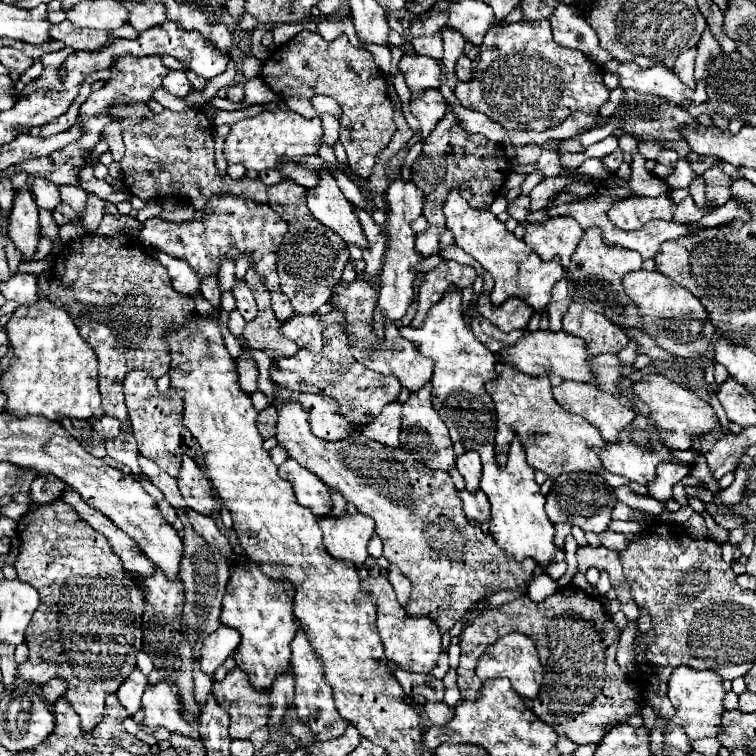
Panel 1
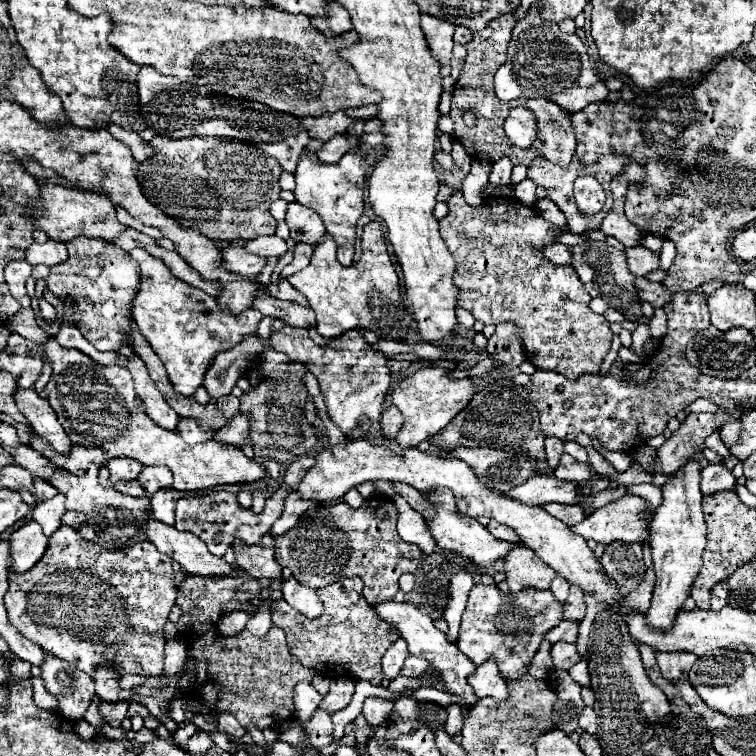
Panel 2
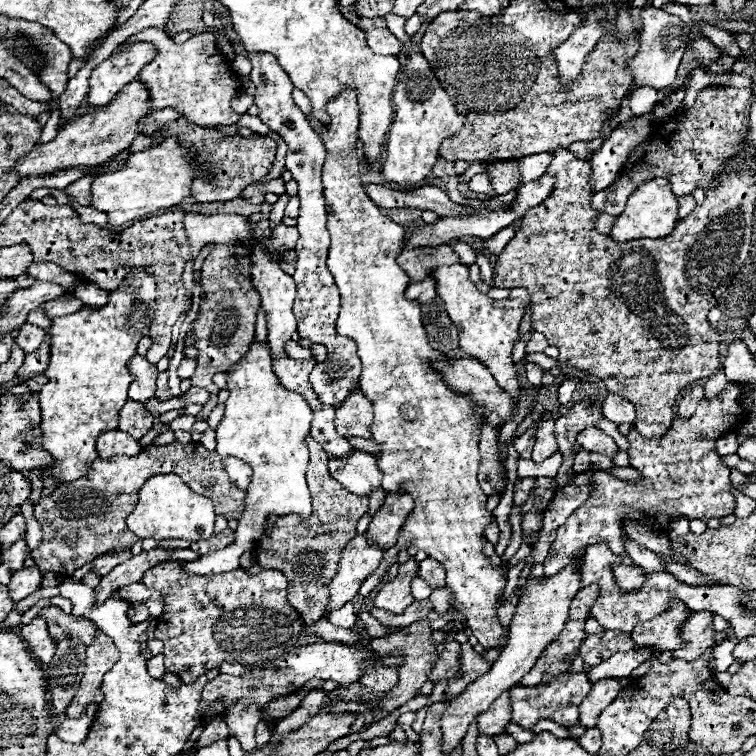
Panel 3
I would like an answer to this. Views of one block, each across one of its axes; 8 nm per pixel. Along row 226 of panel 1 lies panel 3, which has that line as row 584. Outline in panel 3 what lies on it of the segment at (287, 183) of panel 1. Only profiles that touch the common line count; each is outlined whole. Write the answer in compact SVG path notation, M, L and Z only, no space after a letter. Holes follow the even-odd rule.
M310 434L306 436L306 446L310 450L306 480L312 494L312 516L304 522L300 522L296 514L278 518L272 532L256 542L254 554L260 568L280 570L288 578L288 602L302 614L304 624L310 626L328 616L328 582L336 576L340 550L356 536L356 522L368 512L368 498L356 498L356 494L344 490L344 486L328 474L328 456Z

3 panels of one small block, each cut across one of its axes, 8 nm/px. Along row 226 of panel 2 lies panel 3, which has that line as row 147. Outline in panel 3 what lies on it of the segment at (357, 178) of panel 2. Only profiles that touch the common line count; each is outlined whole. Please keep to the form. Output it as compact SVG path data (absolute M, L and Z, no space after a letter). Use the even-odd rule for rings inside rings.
M340 92L328 102L326 110L332 120L320 130L320 138L326 146L322 184L328 206L328 232L332 238L328 268L340 288L342 300L336 332L354 338L358 344L358 356L362 360L358 384L374 404L370 432L382 446L378 454L378 466L384 472L382 486L386 492L398 492L394 486L400 484L416 504L392 550L400 552L416 546L430 558L442 562L446 568L446 586L454 592L454 608L466 616L466 626L472 630L478 644L484 650L502 650L506 638L496 614L496 604L504 594L504 566L508 566L508 562L492 566L492 560L484 554L484 526L492 522L492 512L486 510L488 496L482 492L476 478L480 460L478 436L484 416L472 400L452 392L442 376L430 368L432 360L444 360L446 356L430 348L420 320L420 304L404 298L410 278L396 264L396 258L404 248L406 232L400 224L394 224L382 214L366 196L360 182L356 158L360 110L356 106L356 92Z

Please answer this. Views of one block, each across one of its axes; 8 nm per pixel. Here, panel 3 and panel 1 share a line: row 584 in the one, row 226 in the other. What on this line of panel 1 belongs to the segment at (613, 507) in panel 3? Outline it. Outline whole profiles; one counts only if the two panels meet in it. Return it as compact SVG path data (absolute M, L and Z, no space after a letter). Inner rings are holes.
M666 194L658 198L630 196L614 204L608 212L608 218L622 230L638 230L654 218L672 220L675 209L676 205Z

